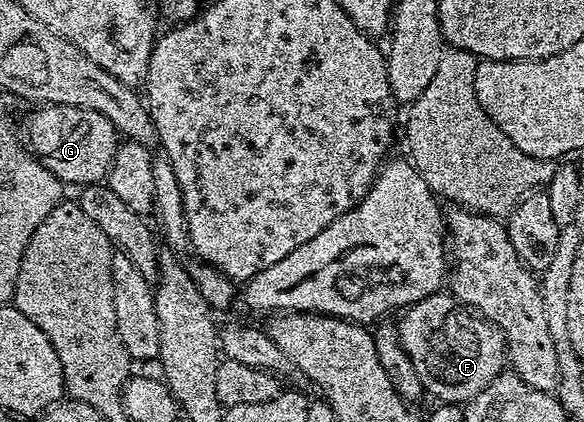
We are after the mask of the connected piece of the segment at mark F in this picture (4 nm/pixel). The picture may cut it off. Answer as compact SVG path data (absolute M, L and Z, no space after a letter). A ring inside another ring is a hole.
M451 293L427 296L409 305L403 316L396 328L402 347L414 364L425 391L441 403L467 403L504 370L506 343L502 331L473 314L470 308L456 304Z

